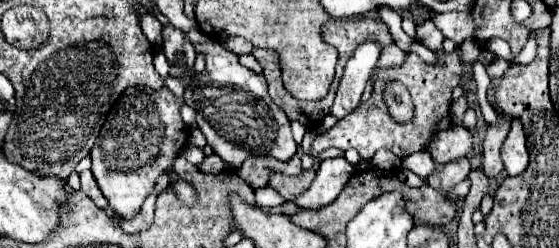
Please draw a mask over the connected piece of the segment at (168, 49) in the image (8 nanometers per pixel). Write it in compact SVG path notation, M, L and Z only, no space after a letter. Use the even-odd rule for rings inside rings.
M171 24L163 28L163 52L171 64L171 76L187 76L195 62L195 48L187 34Z

